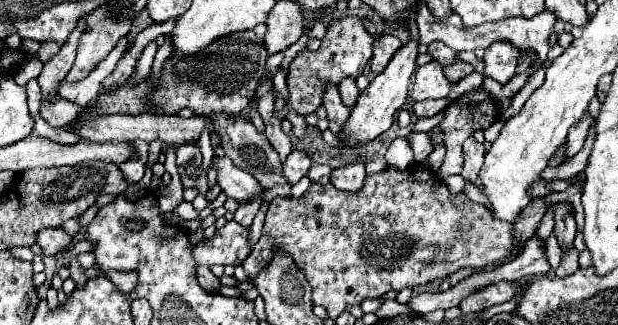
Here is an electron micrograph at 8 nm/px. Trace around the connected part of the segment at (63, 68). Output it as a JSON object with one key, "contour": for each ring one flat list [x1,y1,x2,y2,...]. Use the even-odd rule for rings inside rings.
{"contour":[[82,16,78,20,78,26,74,28,74,32,68,36,66,44,62,44,60,52,48,60,38,76,40,88,42,88,42,98,56,92,58,90,58,82,62,82,66,78,66,74,70,72,70,66,74,64,76,58,76,48,78,48,78,40,84,36,86,32,86,16]]}

